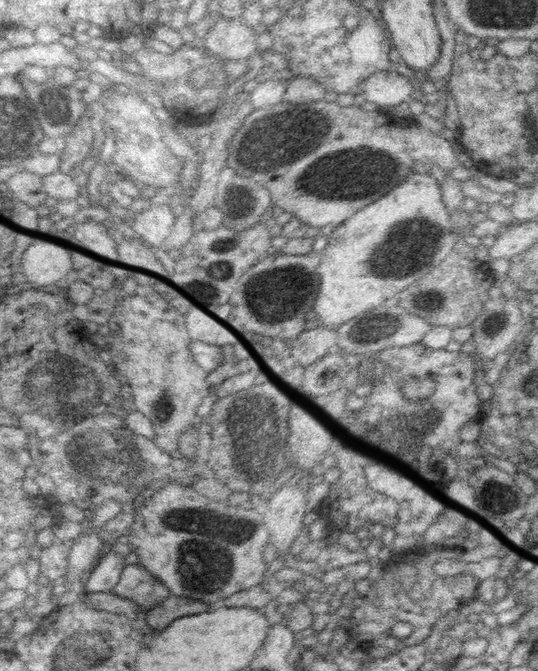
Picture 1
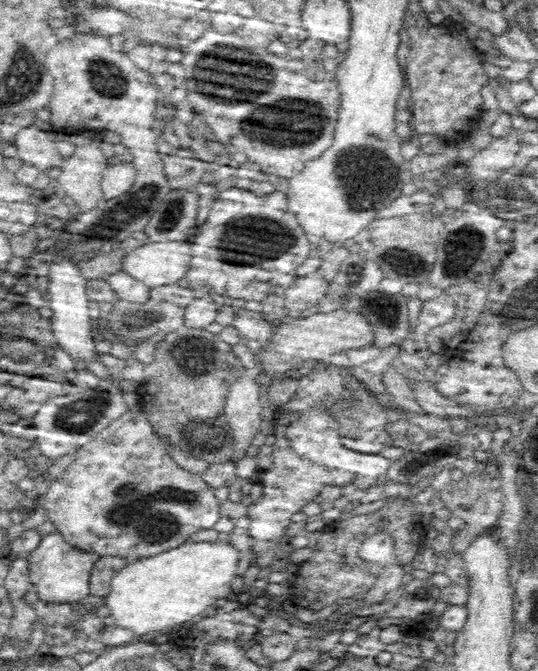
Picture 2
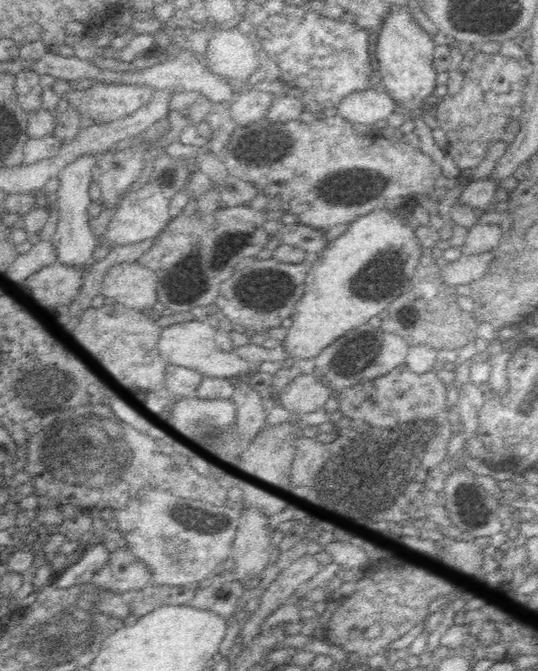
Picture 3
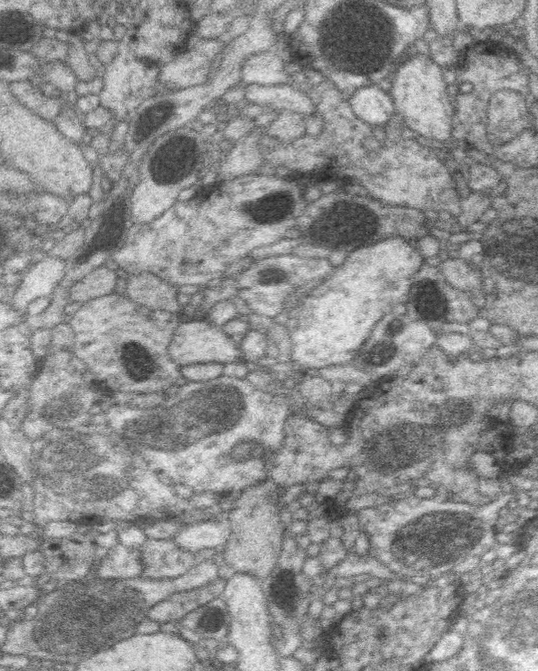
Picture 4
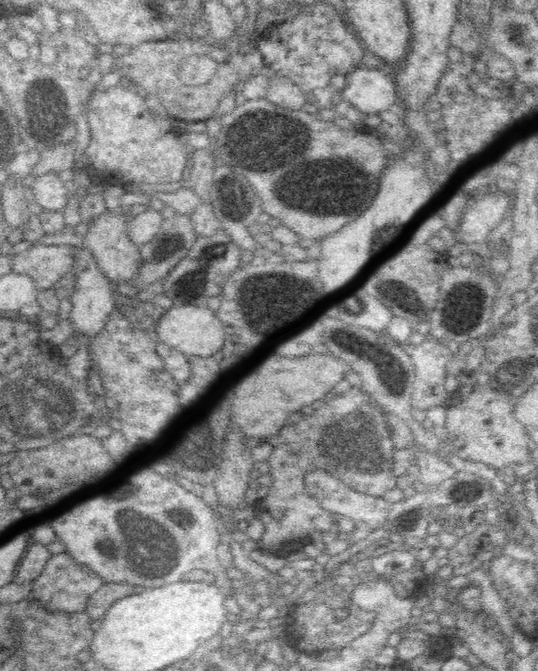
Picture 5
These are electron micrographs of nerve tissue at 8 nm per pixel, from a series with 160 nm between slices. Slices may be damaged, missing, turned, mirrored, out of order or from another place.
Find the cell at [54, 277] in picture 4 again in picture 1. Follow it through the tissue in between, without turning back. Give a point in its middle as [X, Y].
[44, 264]

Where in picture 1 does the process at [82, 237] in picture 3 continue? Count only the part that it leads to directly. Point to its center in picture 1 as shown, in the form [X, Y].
[95, 236]

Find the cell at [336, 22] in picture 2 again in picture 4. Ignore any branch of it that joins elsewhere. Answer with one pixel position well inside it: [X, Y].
[374, 106]

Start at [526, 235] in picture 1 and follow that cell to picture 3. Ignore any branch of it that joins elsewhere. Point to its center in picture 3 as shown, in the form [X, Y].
[467, 270]

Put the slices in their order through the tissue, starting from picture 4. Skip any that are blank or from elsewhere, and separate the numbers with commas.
4, 3, 1, 5, 2

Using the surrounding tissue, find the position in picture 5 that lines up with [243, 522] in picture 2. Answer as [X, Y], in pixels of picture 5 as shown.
[233, 551]

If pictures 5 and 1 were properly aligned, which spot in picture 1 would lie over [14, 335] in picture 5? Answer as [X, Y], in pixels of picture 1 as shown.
[41, 306]

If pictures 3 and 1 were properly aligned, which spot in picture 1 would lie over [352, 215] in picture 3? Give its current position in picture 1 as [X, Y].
[375, 205]

